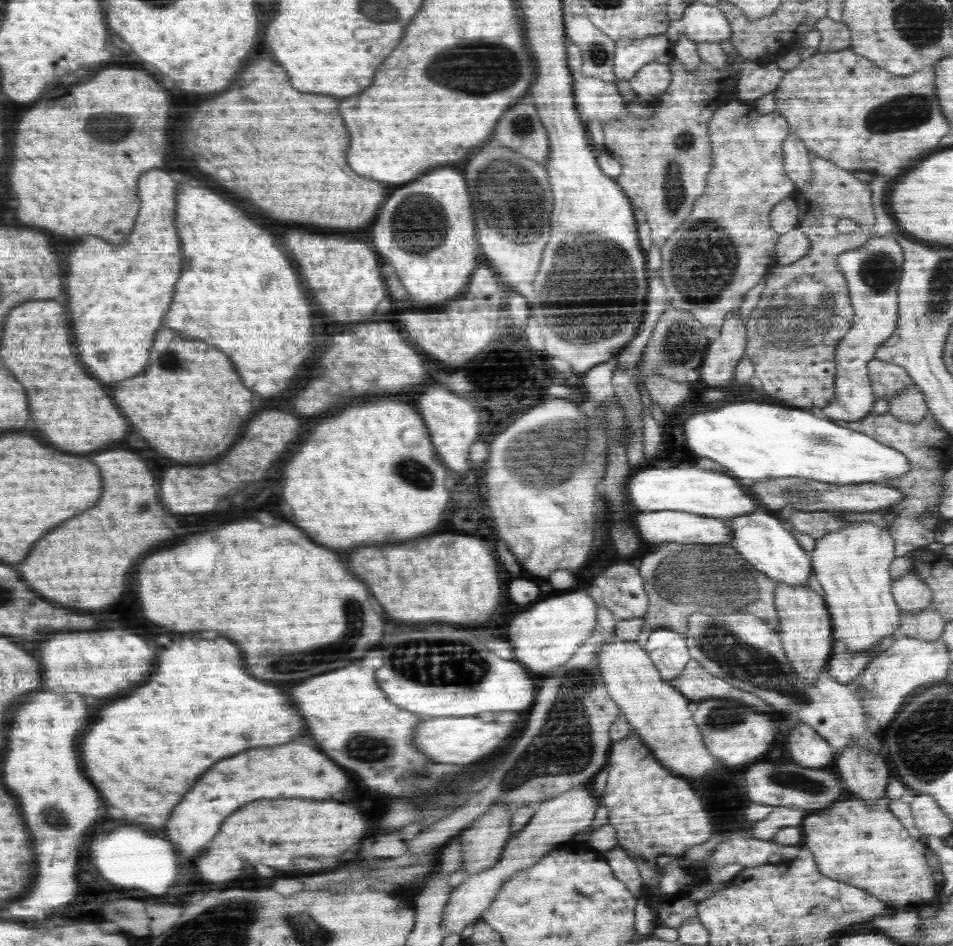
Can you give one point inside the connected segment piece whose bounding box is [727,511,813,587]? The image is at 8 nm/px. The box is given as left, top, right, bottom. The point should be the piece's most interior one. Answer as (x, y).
(759, 538)

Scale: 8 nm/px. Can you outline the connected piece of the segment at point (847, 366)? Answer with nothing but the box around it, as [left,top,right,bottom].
[814,236,903,422]

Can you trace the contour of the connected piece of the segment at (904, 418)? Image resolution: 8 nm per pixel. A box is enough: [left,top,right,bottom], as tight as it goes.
[889,386,928,424]

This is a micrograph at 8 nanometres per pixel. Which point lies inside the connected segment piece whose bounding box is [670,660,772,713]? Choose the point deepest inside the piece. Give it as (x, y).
(695, 681)

